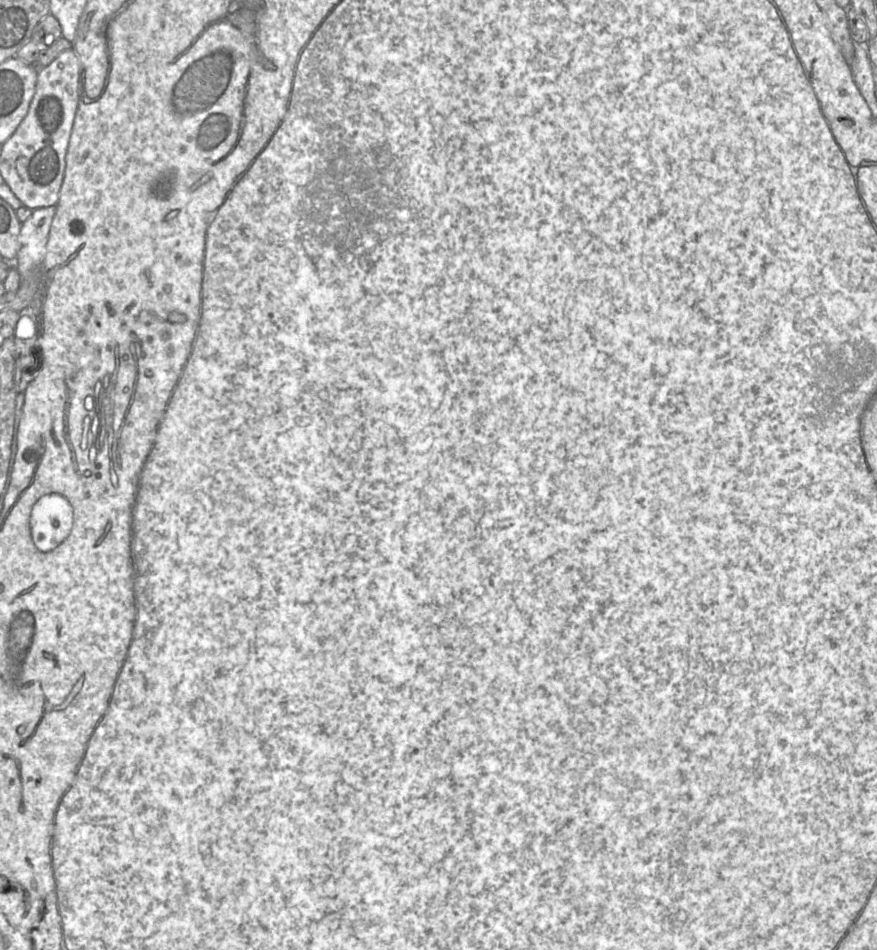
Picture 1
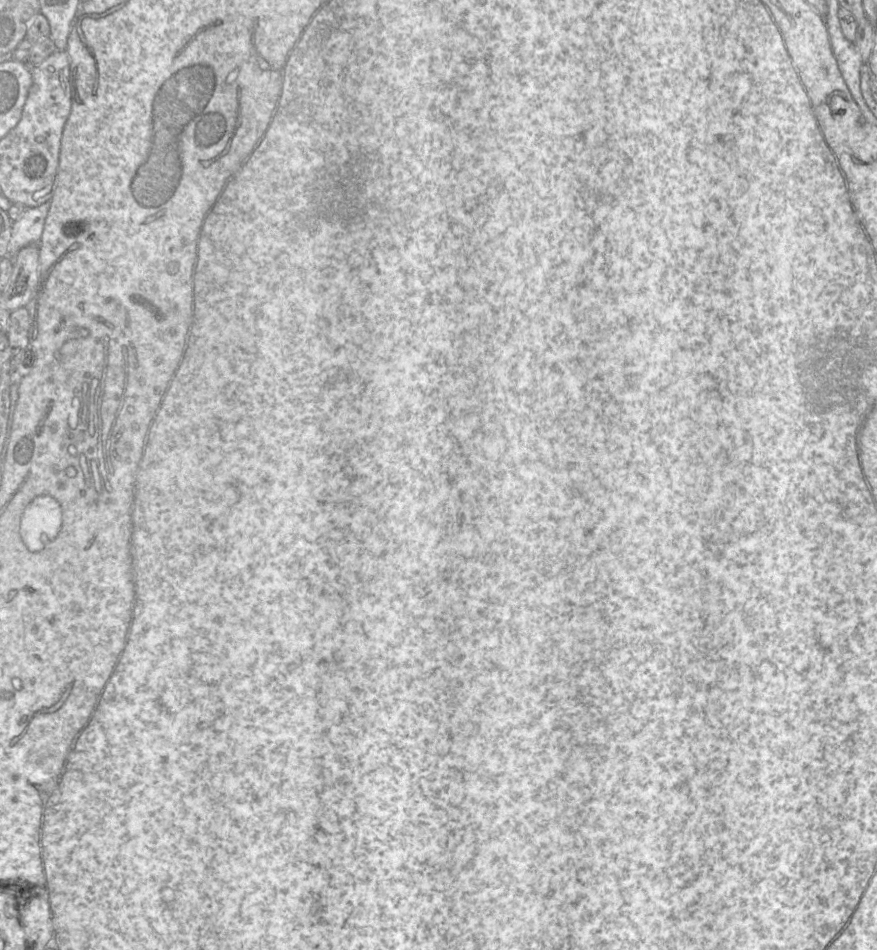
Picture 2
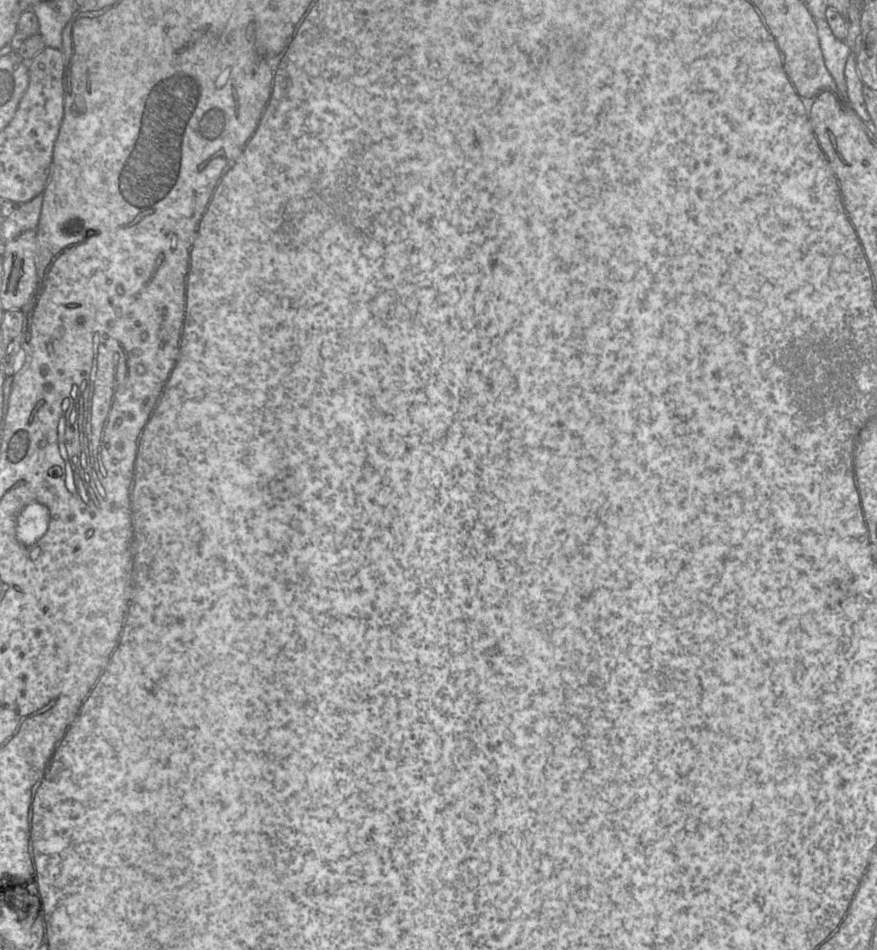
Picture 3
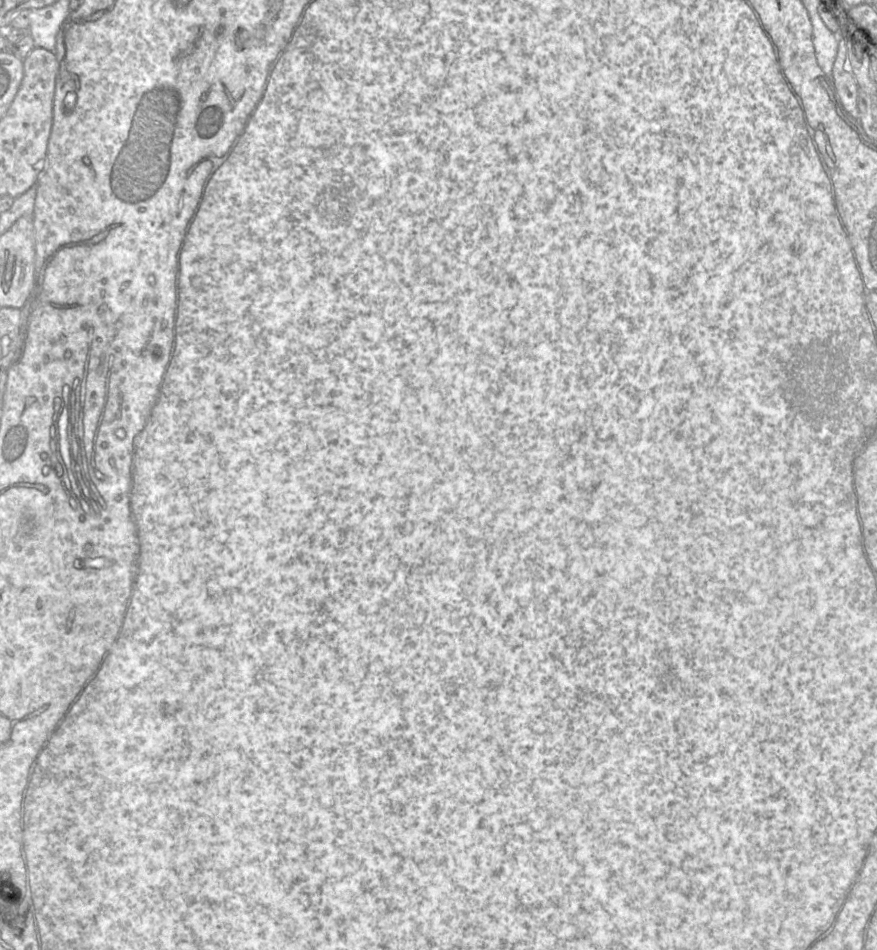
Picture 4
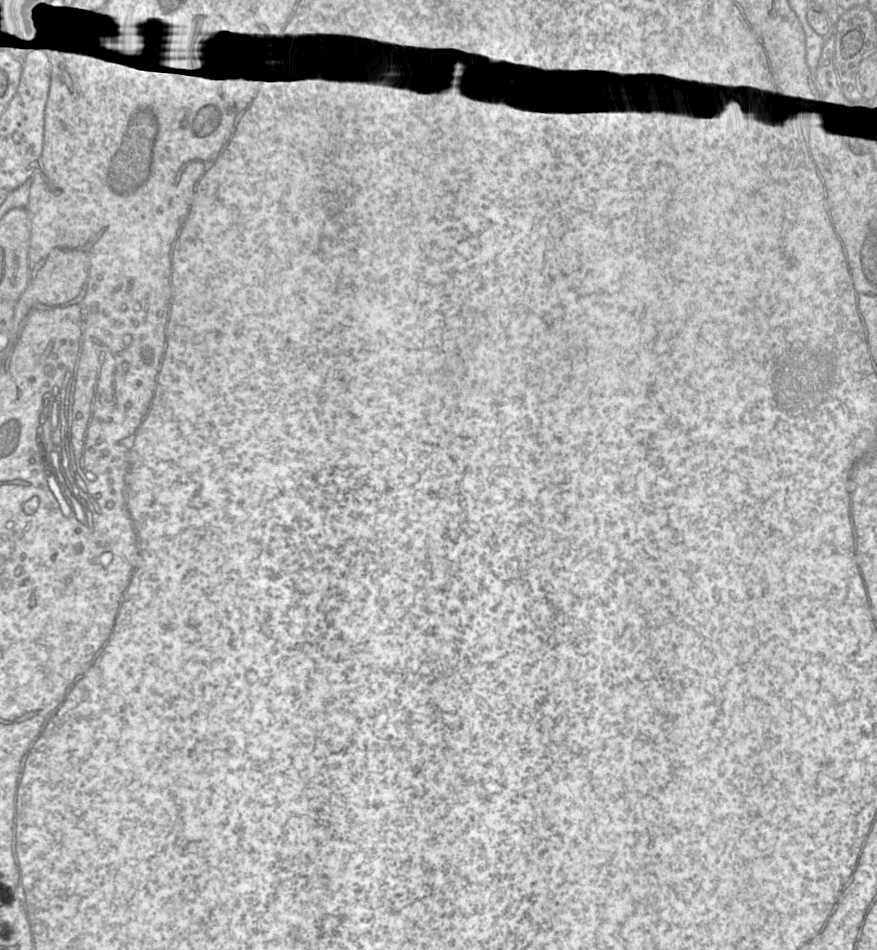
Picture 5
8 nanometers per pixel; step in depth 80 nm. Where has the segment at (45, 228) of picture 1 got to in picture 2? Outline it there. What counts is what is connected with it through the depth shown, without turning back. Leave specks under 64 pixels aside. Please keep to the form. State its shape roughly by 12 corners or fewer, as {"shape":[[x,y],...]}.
{"shape":[[50,202],[13,222],[8,255],[39,244]]}

